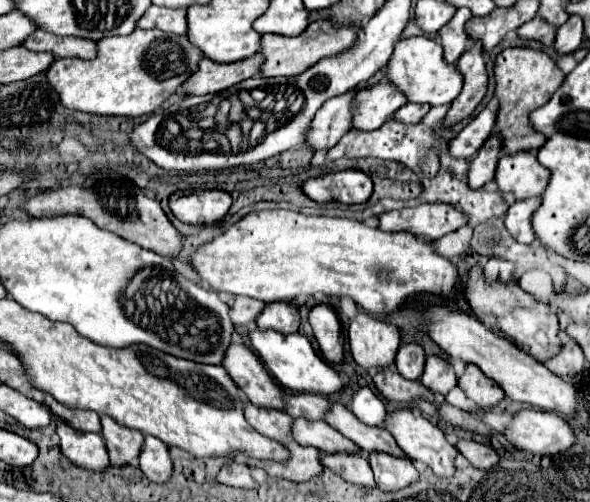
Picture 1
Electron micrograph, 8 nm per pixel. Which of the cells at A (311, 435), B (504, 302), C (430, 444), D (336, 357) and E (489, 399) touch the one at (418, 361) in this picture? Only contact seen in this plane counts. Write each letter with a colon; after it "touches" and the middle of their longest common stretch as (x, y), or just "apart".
A: apart
B: apart
C: apart
D: apart
E: apart

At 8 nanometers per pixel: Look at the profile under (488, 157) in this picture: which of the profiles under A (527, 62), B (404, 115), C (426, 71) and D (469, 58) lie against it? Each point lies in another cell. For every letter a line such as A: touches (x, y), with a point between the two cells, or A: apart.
A: touches (501, 140)
B: apart
C: apart
D: apart

